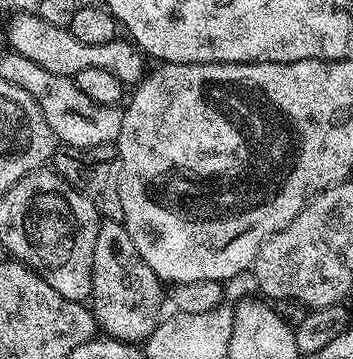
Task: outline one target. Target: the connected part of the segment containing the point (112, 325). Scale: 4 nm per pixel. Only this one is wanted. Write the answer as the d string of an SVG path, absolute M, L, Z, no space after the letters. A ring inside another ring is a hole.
M102 220L99 235L95 235L93 260L93 295L91 308L100 332L106 338L130 343L144 343L157 330L162 320L163 282L143 263L131 235L119 221Z

